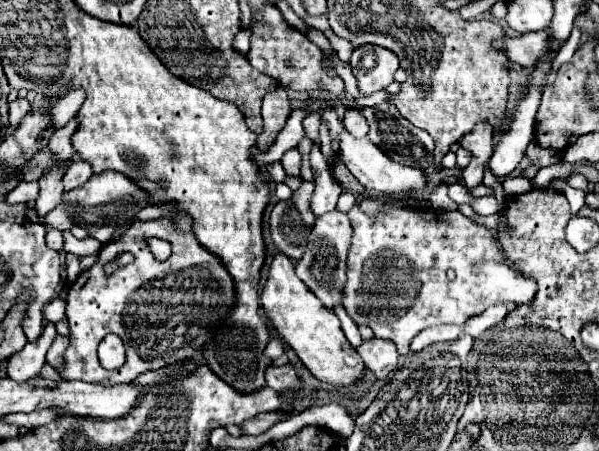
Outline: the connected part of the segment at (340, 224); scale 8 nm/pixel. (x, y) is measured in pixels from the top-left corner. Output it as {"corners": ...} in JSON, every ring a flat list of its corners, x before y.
{"corners":[[332,210,332,212,326,212,322,216,316,218,314,222,314,230,310,232,308,236,308,244,306,244,306,252,302,254,300,262,296,264,296,276,322,300,322,304,326,308,332,308,334,304,340,304,342,302,342,286,346,282,346,250,350,248,350,220,344,212,340,210]]}

